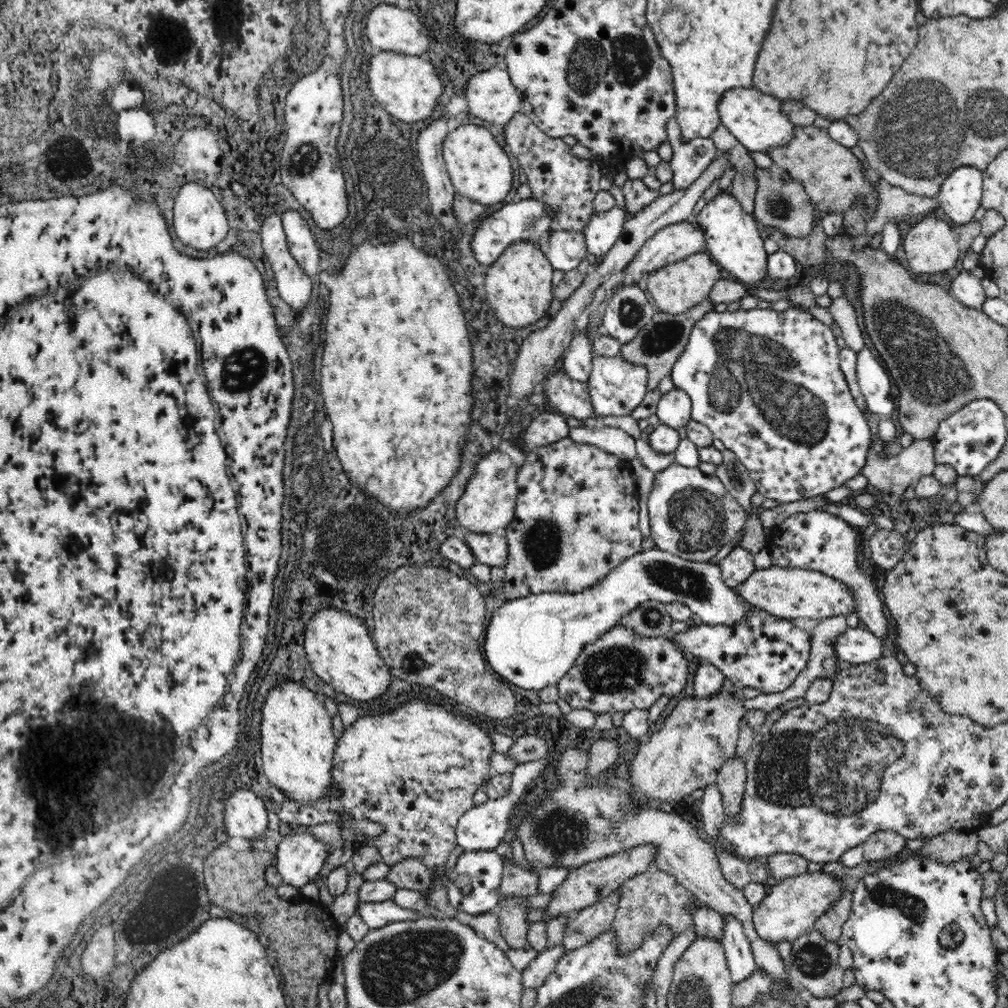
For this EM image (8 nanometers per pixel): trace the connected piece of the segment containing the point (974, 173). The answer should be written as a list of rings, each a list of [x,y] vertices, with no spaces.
[[[976,166],[956,168],[942,184],[938,202],[944,218],[964,226],[972,222],[974,212],[982,206],[984,196],[984,172]]]

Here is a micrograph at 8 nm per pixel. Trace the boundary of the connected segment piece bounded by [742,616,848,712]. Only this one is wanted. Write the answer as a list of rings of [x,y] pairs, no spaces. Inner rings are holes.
[[[834,616],[834,618],[824,618],[824,620],[820,620],[820,622],[816,624],[816,628],[814,628],[814,634],[810,636],[810,650],[812,650],[812,652],[810,652],[810,662],[808,662],[806,670],[796,678],[796,682],[792,682],[792,686],[788,686],[788,688],[786,688],[784,692],[780,692],[780,694],[762,694],[762,696],[752,698],[752,700],[746,700],[746,698],[742,696],[742,706],[744,706],[746,710],[766,710],[766,712],[770,712],[770,710],[776,710],[778,706],[782,706],[782,704],[786,704],[786,702],[790,702],[790,700],[804,698],[804,696],[806,696],[806,690],[810,690],[816,680],[828,680],[828,682],[832,682],[834,676],[840,674],[840,672],[838,672],[840,658],[838,658],[836,652],[834,652],[836,638],[838,638],[840,634],[844,634],[846,630],[848,630],[848,622],[846,622],[844,616]]]

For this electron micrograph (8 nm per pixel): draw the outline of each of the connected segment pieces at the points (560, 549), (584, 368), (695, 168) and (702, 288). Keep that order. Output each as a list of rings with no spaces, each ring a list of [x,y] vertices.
[[[572,438],[554,442],[552,446],[538,446],[528,454],[518,472],[518,502],[516,514],[504,532],[508,542],[508,560],[504,566],[504,584],[500,590],[492,586],[492,594],[498,604],[528,598],[532,594],[558,592],[574,594],[586,588],[594,588],[610,570],[620,566],[622,560],[642,552],[642,532],[638,528],[638,486],[632,478],[630,462],[618,460],[612,454],[604,454],[598,446],[578,444]]]
[[[586,328],[584,332],[574,332],[572,342],[564,352],[564,358],[560,360],[560,370],[564,370],[572,380],[588,384],[594,368],[592,360],[594,360],[592,338],[588,336],[588,328]]]
[[[676,116],[666,122],[666,134],[668,134],[668,142],[674,148],[674,156],[670,160],[670,166],[674,172],[672,186],[674,190],[684,190],[700,178],[700,174],[708,168],[712,160],[718,158],[720,152],[714,140],[710,138],[684,140],[682,128]]]
[[[708,252],[688,256],[682,262],[674,262],[656,272],[650,272],[648,274],[648,296],[654,302],[656,310],[672,314],[672,316],[684,314],[686,310],[698,306],[702,300],[708,300],[712,288],[718,284],[718,280],[722,280],[720,268],[722,266]]]

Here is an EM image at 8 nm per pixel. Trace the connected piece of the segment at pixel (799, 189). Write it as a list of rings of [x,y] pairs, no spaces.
[[[756,168],[754,172],[756,178],[756,196],[754,196],[754,216],[756,220],[762,222],[766,230],[776,230],[780,236],[790,236],[790,238],[806,238],[812,234],[816,226],[816,210],[800,182],[794,178],[784,180],[782,176],[772,174],[766,168]]]

